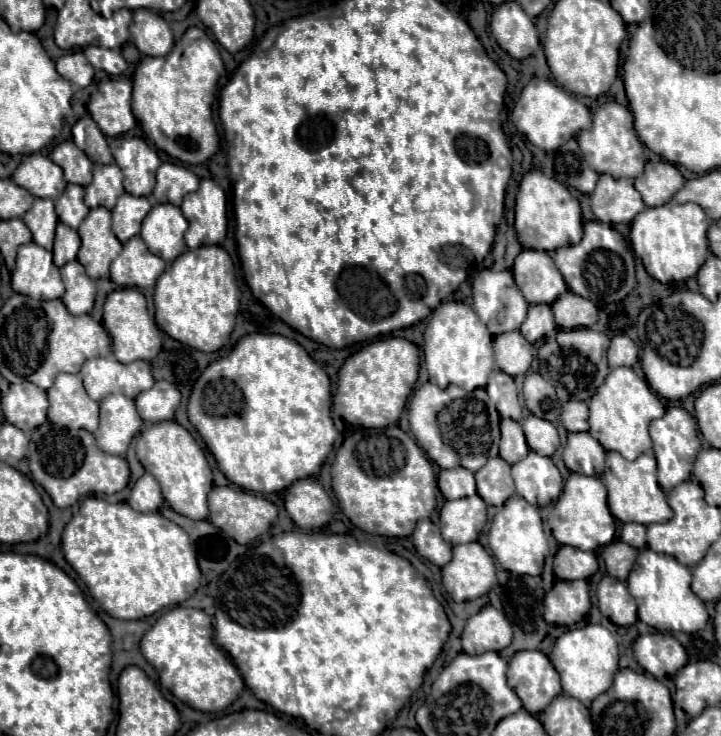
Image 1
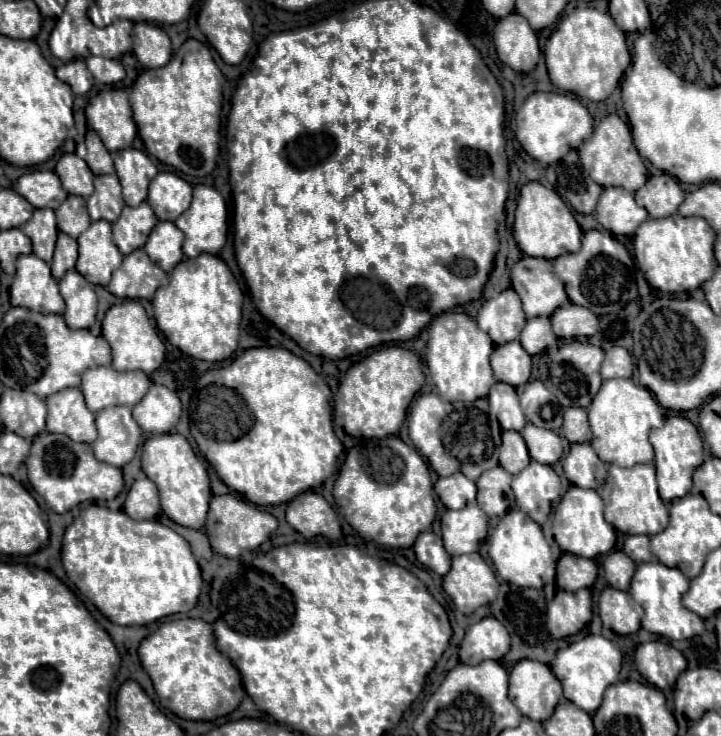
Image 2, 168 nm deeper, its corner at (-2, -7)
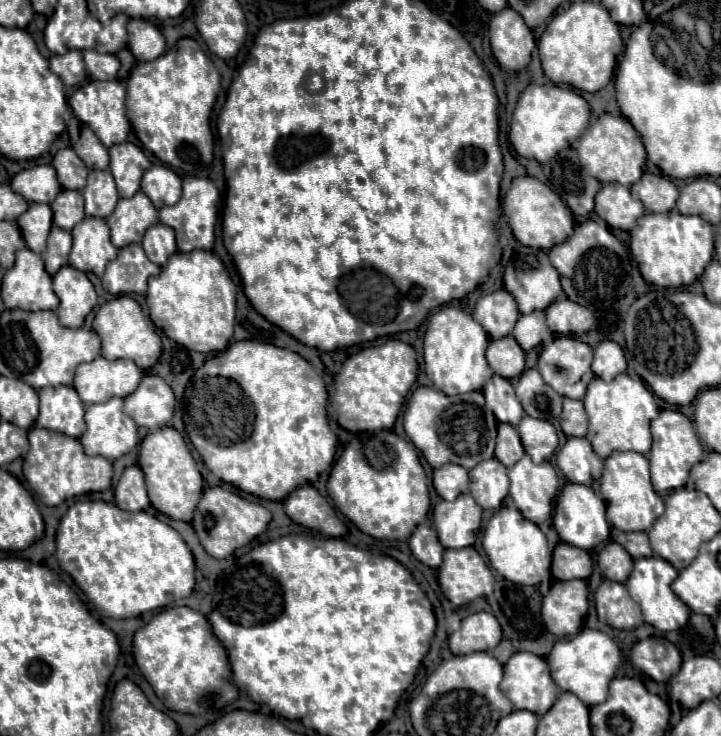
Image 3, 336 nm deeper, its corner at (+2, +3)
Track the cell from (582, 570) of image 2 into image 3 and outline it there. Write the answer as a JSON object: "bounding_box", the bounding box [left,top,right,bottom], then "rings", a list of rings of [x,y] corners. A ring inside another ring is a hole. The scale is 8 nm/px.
{"bounding_box":[551,544,592,580],"rings":[[[557,544],[553,552],[551,572],[557,580],[573,580],[573,578],[589,578],[592,573],[592,558],[588,551],[575,548],[571,544]]]}

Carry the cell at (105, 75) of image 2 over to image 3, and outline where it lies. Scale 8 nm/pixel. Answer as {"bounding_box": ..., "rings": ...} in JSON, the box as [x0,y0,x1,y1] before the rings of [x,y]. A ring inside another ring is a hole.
{"bounding_box":[83,50,119,80],"rings":[[[97,50],[83,52],[88,76],[93,80],[111,80],[117,77],[119,60],[115,54],[101,54]]]}

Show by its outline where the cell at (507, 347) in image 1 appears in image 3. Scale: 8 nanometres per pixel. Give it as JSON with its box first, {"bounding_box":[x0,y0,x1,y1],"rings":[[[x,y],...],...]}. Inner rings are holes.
{"bounding_box":[487,336,525,380],"rings":[[[505,336],[489,344],[487,362],[495,374],[511,380],[525,370],[525,352],[513,336]]]}

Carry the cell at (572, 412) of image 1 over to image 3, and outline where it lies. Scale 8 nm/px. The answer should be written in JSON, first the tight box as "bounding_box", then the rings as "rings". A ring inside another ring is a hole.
{"bounding_box":[559,398,587,436],"rings":[[[565,398],[559,424],[567,436],[585,436],[587,434],[587,414],[585,414],[583,402]]]}

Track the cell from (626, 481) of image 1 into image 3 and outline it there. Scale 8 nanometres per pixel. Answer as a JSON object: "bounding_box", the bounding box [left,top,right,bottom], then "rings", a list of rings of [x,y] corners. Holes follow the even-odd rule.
{"bounding_box":[601,452,665,532],"rings":[[[613,452],[605,460],[605,470],[601,476],[601,494],[605,496],[607,502],[609,524],[623,532],[631,530],[647,532],[665,510],[661,496],[651,486],[649,460],[639,452]]]}

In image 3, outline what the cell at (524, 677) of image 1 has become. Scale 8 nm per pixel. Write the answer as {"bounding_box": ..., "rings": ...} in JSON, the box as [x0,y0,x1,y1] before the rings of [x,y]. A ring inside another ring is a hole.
{"bounding_box":[501,652,557,714],"rings":[[[515,652],[501,680],[501,692],[517,710],[545,714],[557,700],[557,684],[553,682],[547,662],[531,652]]]}

